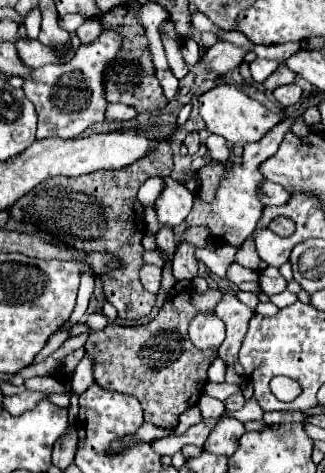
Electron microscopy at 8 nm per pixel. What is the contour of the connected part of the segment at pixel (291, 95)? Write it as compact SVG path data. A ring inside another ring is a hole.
M298 84L278 86L278 88L274 90L274 98L276 98L284 108L294 106L294 104L298 104L298 102L302 100L302 88L300 88Z

